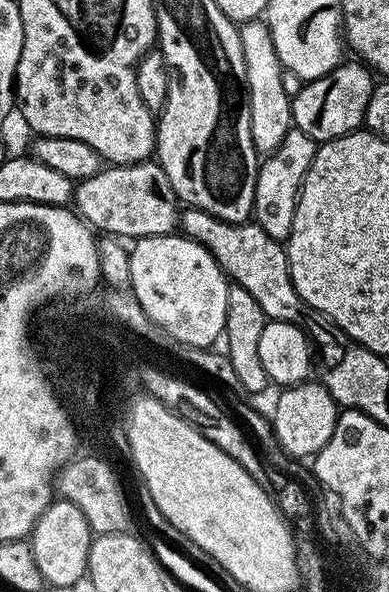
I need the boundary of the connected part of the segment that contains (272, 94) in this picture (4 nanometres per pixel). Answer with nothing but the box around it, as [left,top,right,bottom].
[239,18,293,145]

